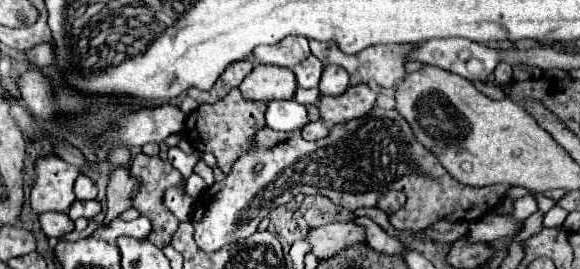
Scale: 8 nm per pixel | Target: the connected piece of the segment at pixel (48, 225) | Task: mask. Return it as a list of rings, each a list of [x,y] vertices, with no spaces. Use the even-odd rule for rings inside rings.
[[[56,211],[42,213],[40,215],[40,225],[42,225],[42,231],[50,239],[58,239],[60,235],[74,231],[74,223],[70,221],[70,217],[66,213],[56,213]]]

